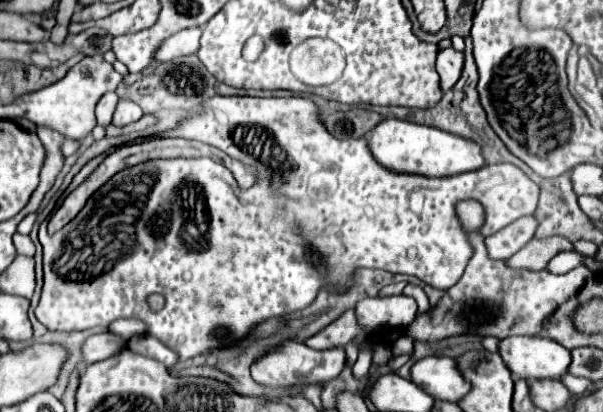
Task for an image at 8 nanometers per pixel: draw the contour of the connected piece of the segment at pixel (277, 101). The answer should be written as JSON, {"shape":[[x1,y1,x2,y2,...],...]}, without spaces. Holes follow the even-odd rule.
{"shape":[[215,96,201,104,199,114,187,114,175,128,163,134,209,142,231,158,257,166,257,184,243,192,235,186,231,172,211,158,155,160,149,164,155,180,147,196,141,194,137,174,133,178,133,170,141,164,115,174,119,180,131,180,129,206,117,206,117,196,113,196,115,186,107,182,87,200,81,212,53,236,47,234,45,222,41,222,39,242,43,246,45,284,35,316,49,330,83,332,87,328,103,328,103,332,113,320,133,316,145,322,147,336,161,340,177,354,179,362,185,362,213,350,221,342,211,336,213,328,227,328,228,334,222,340,247,338,257,324,311,306,321,286,328,284,332,291,345,292,353,282,355,268,412,275,433,288,447,290,461,278,473,252,455,216,455,202,473,198,485,206,485,224,481,228,485,238,523,216,531,216,537,208,539,186,513,164,483,166,445,178,397,174,373,160,367,136,337,140,325,128,317,104,309,98],[311,247,321,252,327,266,325,274,312,263],[155,292,165,298,165,306,159,312,151,310,147,304,149,294]]}

